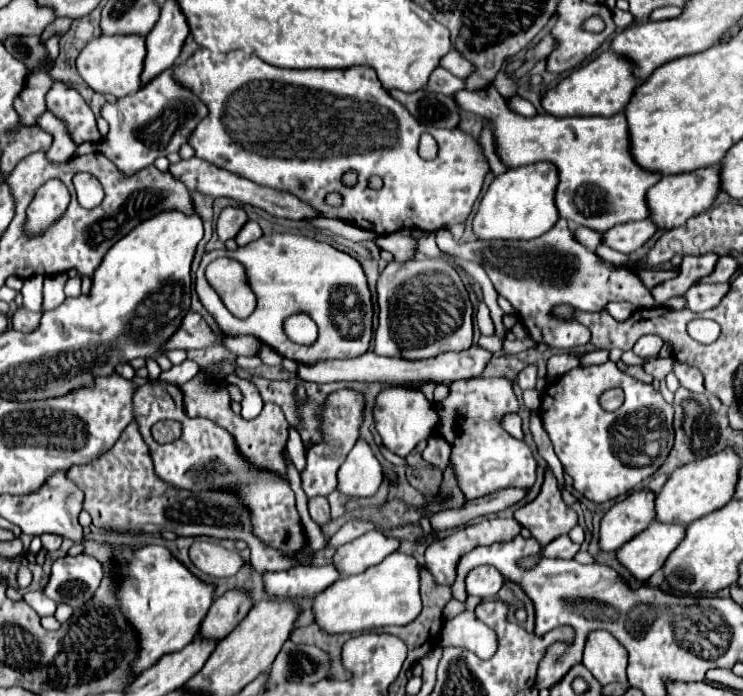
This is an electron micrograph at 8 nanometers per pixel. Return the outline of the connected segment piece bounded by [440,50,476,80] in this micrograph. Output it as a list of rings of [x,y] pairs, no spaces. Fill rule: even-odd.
[[[450,50],[450,52],[446,54],[446,58],[442,58],[440,66],[446,68],[448,72],[452,72],[454,76],[462,78],[462,80],[466,80],[466,78],[476,70],[474,64],[470,64],[458,50]]]

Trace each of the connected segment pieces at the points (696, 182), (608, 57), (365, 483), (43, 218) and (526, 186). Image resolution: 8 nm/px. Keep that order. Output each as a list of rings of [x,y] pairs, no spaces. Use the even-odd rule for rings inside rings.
[[[706,166],[706,168],[698,168],[694,172],[686,172],[686,174],[664,176],[646,194],[646,200],[650,202],[648,208],[652,212],[650,218],[660,228],[666,228],[666,230],[682,226],[682,224],[686,224],[688,218],[710,210],[710,206],[714,204],[714,200],[720,192],[722,192],[722,180],[720,180],[720,168],[718,166]]]
[[[602,52],[588,64],[576,68],[572,76],[564,78],[558,86],[550,88],[544,98],[542,106],[552,116],[614,116],[626,108],[630,102],[638,80],[630,72],[630,60],[622,60],[622,56],[614,56],[614,52]]]
[[[360,438],[338,472],[338,490],[348,498],[374,496],[382,482],[382,466],[370,444]]]
[[[48,180],[42,188],[36,190],[26,214],[28,222],[26,228],[32,234],[40,234],[48,228],[48,224],[54,224],[66,210],[70,202],[70,192],[60,180]]]
[[[550,162],[508,168],[506,174],[494,178],[484,194],[472,222],[474,234],[480,240],[532,240],[542,236],[560,218],[554,204],[556,186],[558,170]]]

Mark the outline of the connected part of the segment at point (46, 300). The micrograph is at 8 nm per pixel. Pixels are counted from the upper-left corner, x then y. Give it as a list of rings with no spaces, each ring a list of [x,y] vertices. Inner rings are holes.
[[[52,274],[44,278],[44,294],[42,294],[42,312],[54,310],[64,300],[64,284],[68,274]]]

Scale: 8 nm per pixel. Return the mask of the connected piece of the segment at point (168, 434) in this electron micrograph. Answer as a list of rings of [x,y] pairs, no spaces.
[[[166,420],[166,422],[158,422],[154,424],[152,428],[152,436],[156,442],[164,444],[164,442],[174,442],[182,432],[182,426],[180,422],[174,422],[174,420]]]

